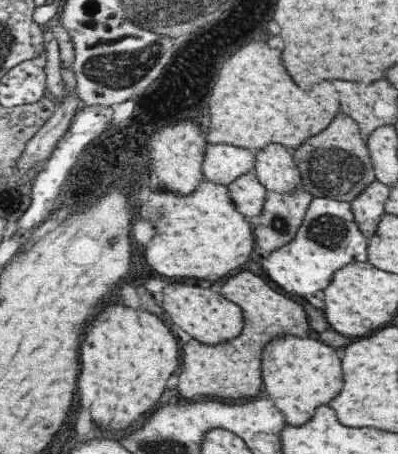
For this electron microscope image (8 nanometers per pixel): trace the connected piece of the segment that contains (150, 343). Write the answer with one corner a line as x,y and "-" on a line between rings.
105,304
101,306
95,320
89,322
87,336
81,342
79,360
81,360
81,374
79,374
79,402
89,410
95,424
107,432
119,432
133,428
137,422
143,420
145,414
151,414
165,388
171,374
179,368
179,346
169,328
151,312
133,310
121,304

